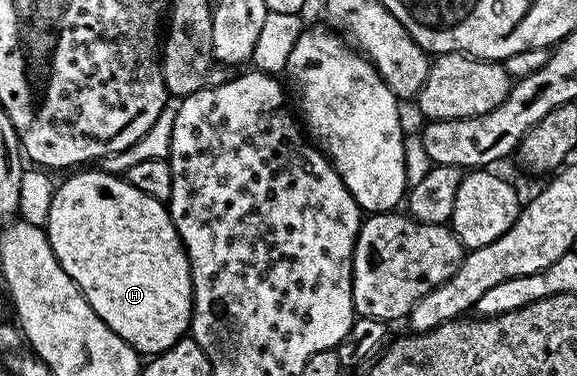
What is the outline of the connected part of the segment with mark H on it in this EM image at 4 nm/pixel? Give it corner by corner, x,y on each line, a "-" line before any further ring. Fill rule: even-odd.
86,167
81,171
71,172
67,177
70,178
63,185
61,182
55,188
52,207
48,211
48,219
44,226
46,237
50,240
56,259
64,267
64,271
68,271
70,278
78,284
80,291
88,299
92,311
96,311
96,315
104,319
106,326
116,331
116,335
120,335
120,339
127,341
137,353
157,355
163,353
165,349
170,349
190,332
190,320
194,317
194,288
192,287
190,260
186,254
186,248
182,245
180,235
176,231
174,221
170,218
169,208
163,202
152,199
152,195
144,195
144,191
132,187
132,183
128,183
125,176
105,172
98,167

